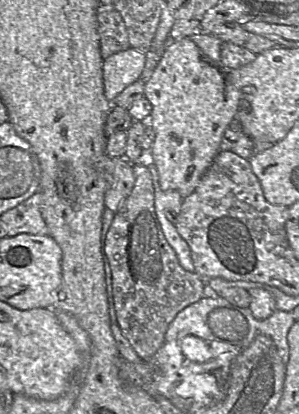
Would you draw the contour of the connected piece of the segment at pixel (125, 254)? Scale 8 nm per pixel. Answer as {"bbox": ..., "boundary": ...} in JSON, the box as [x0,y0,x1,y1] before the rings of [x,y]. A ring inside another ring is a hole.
{"bbox":[103,165,208,360],"boundary":[[[133,165],[135,183],[132,191],[115,212],[103,238],[103,253],[111,271],[111,297],[117,324],[122,334],[142,360],[151,359],[162,346],[169,324],[190,304],[208,293],[206,280],[196,272],[185,270],[167,242],[154,207],[154,188],[151,173],[146,166]]]}

